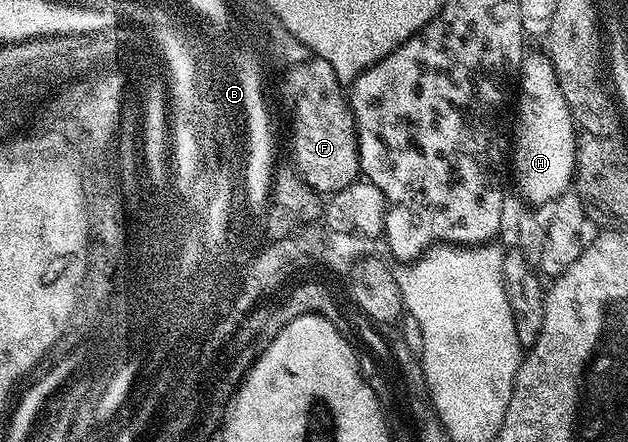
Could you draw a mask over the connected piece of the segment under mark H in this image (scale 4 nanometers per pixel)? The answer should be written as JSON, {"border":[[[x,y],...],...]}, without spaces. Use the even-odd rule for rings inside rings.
{"border":[[[527,53],[518,73],[518,84],[519,80],[516,145],[510,148],[510,164],[516,167],[516,184],[520,187],[521,196],[532,206],[537,206],[560,196],[557,192],[549,192],[548,187],[555,184],[566,190],[573,187],[578,127],[547,53]],[[531,184],[536,185],[535,192],[532,192]]]}

